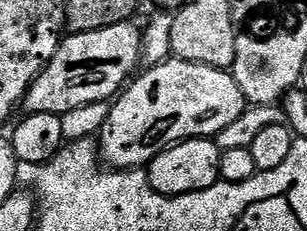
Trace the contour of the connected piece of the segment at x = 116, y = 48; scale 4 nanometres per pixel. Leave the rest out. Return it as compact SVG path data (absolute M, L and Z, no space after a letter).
M126 20L97 31L64 36L53 59L29 87L22 108L27 113L62 115L89 103L110 102L132 80L141 65L143 34L140 26L131 24L135 23Z

